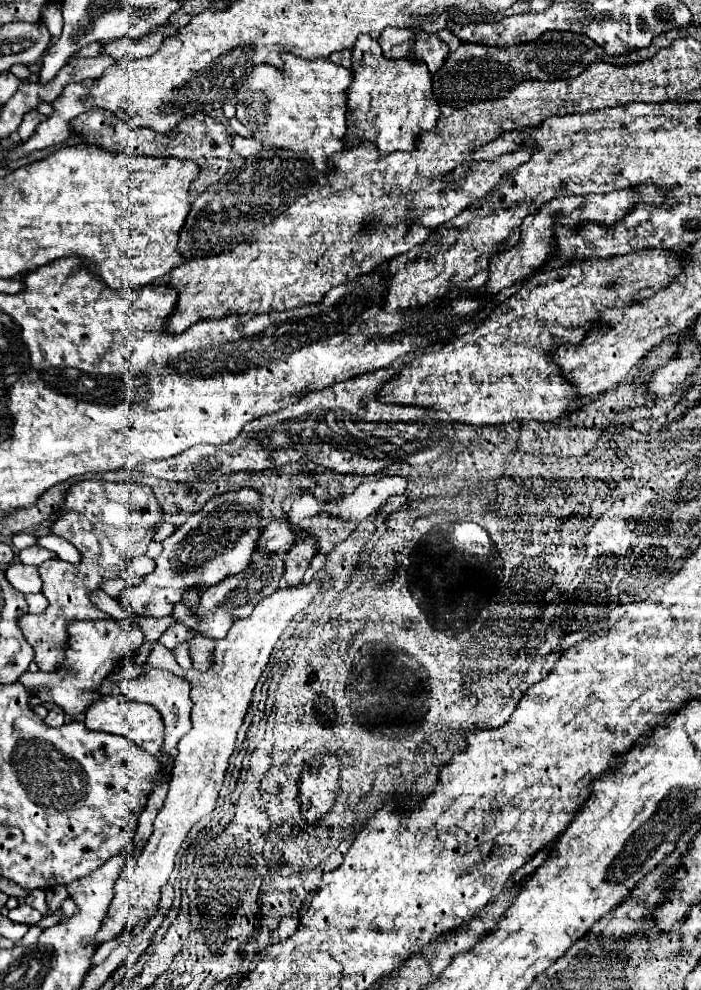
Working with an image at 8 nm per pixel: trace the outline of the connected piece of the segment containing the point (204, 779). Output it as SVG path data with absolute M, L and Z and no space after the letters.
M320 579L310 583L300 583L296 587L284 587L264 597L252 611L250 617L234 621L228 635L216 641L212 653L214 663L206 671L186 671L186 677L192 683L192 729L180 739L178 755L174 761L174 771L170 779L170 791L166 795L164 807L154 819L154 831L142 851L134 861L132 869L124 867L116 881L116 895L110 903L108 917L102 923L102 931L92 939L96 945L106 943L124 929L144 925L150 915L156 913L160 901L160 889L166 885L170 871L174 869L174 859L188 835L188 831L216 807L218 791L222 787L228 759L234 751L236 733L244 721L248 705L252 701L252 691L268 665L270 653L288 627L288 623L302 613L322 589Z

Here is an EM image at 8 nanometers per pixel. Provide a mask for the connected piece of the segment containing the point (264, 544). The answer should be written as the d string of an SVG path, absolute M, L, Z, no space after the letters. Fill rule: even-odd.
M278 517L278 519L272 519L264 529L262 529L262 535L260 535L260 541L258 541L258 549L262 553L286 553L290 551L290 547L294 545L296 537L302 535L304 531L302 529L296 529L292 525L286 525L286 517Z

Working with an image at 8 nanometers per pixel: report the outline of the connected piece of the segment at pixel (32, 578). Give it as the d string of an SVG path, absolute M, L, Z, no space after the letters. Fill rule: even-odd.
M10 563L6 567L6 579L22 593L38 593L42 587L38 569L24 563Z

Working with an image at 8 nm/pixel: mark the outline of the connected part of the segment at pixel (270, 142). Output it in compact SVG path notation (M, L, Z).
M282 55L284 69L258 65L236 93L236 117L248 127L256 141L266 147L308 153L320 173L328 173L328 157L346 149L346 89L350 69L334 65L330 59L302 59Z

